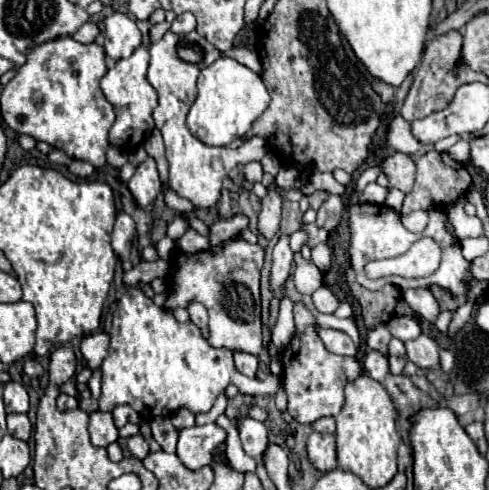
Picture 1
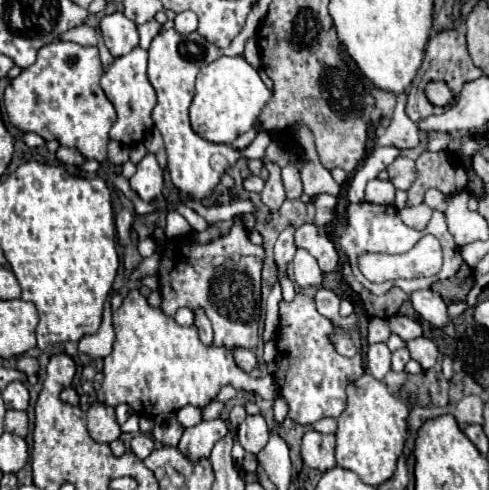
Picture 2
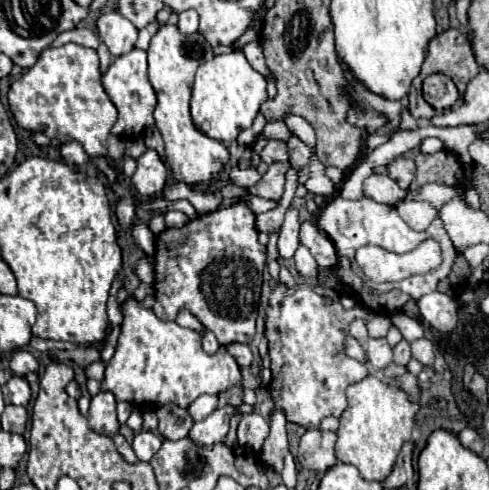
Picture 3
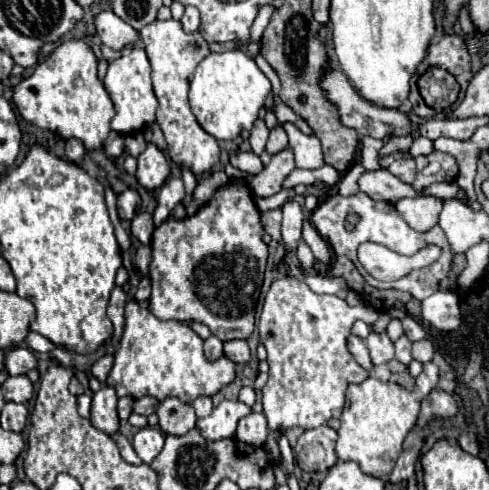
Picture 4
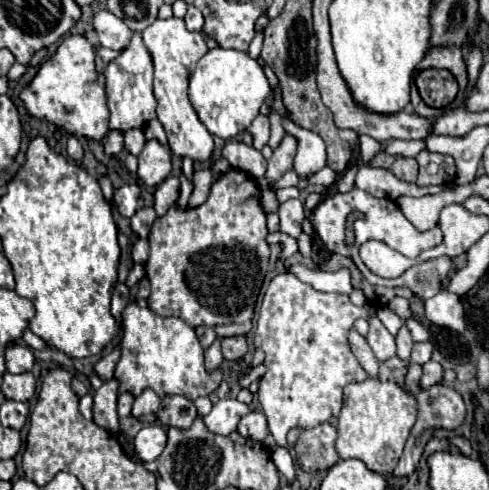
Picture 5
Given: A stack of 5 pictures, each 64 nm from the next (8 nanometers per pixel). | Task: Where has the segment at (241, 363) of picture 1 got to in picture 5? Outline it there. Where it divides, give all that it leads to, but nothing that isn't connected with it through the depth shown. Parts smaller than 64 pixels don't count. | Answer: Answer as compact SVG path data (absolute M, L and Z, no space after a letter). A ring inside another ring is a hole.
M232 336L232 338L224 338L222 340L222 354L226 360L240 360L244 358L248 346L246 346L246 338L244 336Z

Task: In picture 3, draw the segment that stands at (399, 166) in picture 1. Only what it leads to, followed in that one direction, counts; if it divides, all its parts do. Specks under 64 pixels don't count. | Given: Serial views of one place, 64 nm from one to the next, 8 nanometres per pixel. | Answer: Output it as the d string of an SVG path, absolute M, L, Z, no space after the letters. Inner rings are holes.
M396 158L396 160L390 164L390 178L392 178L402 190L408 190L408 186L410 186L412 180L414 180L414 174L416 174L416 166L414 166L414 160L412 160L412 158Z

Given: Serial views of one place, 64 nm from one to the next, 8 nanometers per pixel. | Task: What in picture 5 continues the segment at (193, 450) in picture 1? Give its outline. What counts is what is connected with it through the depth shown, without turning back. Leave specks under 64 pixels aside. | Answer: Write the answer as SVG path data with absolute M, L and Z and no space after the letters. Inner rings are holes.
M224 398L220 402L214 404L212 412L208 416L204 416L204 424L206 428L212 432L212 434L230 434L236 430L238 422L242 416L246 416L250 412L250 406L248 404L242 404L238 400L232 400L232 398Z

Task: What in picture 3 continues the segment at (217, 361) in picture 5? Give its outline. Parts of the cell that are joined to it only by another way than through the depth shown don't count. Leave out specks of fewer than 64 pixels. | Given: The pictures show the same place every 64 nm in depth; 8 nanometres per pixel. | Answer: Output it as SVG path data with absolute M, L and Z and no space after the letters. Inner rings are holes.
M204 328L204 336L202 336L202 346L204 346L204 350L208 352L208 354L214 354L218 348L220 348L220 344L218 344L218 340L216 340L216 336L208 330L208 328Z

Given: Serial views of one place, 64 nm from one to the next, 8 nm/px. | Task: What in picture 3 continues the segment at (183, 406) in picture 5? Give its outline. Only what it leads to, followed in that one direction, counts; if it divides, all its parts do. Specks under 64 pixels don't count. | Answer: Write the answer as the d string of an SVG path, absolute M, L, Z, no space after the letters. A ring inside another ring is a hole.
M166 404L156 410L158 416L158 434L164 440L180 440L186 438L188 428L192 428L192 418L188 412L176 404Z

